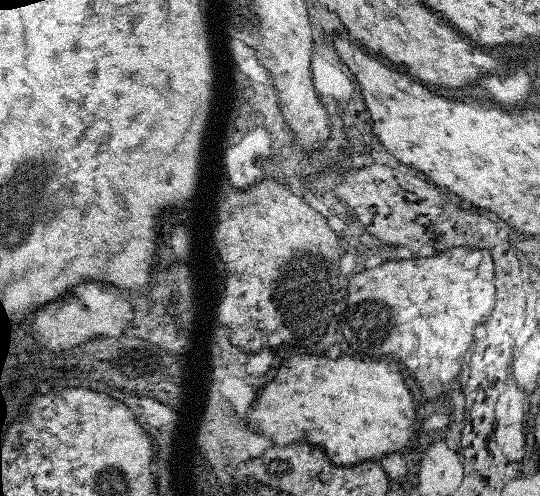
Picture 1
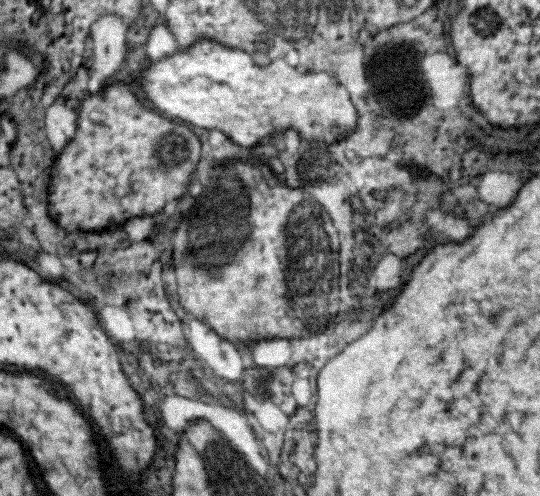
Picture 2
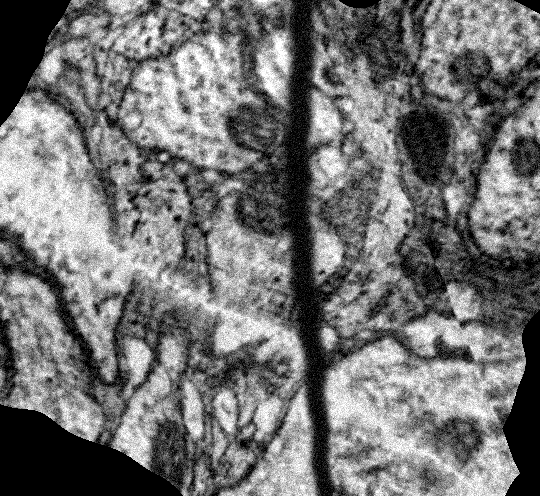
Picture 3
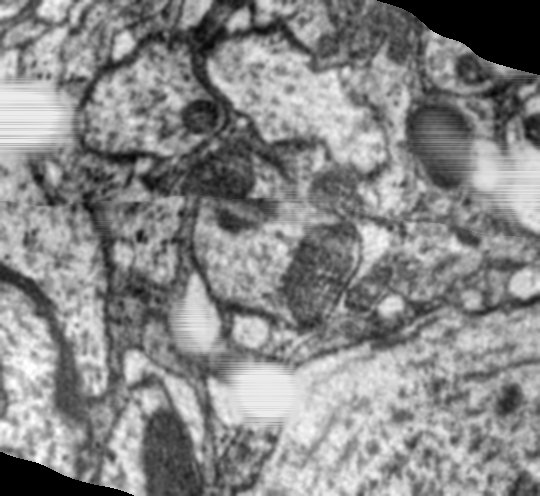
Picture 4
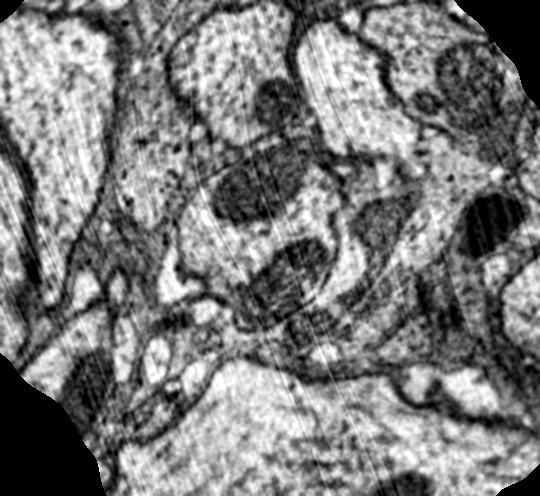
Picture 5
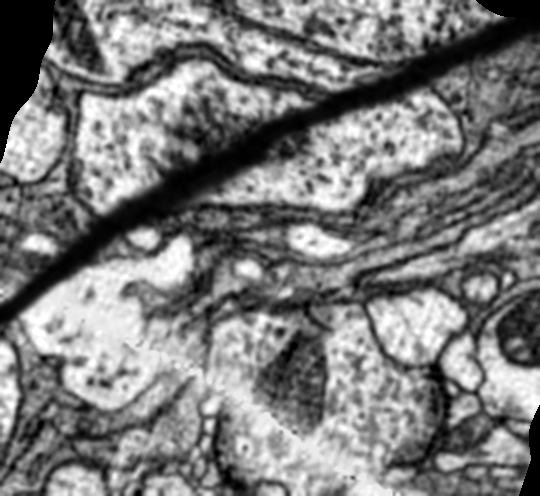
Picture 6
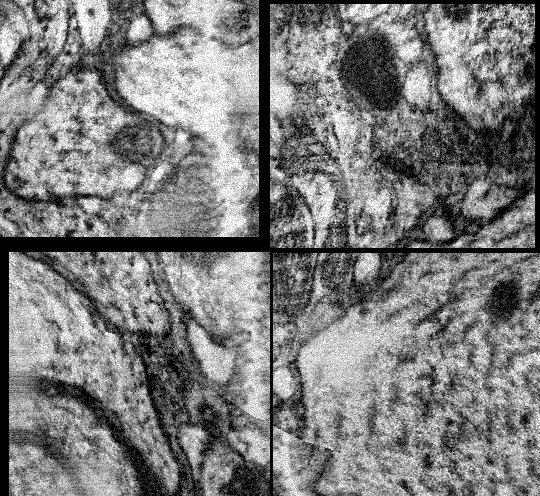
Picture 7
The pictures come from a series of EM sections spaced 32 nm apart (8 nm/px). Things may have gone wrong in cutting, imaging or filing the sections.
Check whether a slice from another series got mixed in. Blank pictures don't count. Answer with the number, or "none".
6

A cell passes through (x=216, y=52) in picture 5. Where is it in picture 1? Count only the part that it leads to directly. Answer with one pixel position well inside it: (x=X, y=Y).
(x=423, y=305)

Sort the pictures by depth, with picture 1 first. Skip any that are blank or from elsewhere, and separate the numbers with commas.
1, 3, 5, 7, 4, 2

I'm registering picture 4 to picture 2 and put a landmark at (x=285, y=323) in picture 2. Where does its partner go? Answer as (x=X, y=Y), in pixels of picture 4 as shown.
(x=274, y=304)

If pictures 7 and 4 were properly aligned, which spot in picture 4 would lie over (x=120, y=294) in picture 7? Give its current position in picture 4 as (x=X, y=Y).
(x=140, y=231)

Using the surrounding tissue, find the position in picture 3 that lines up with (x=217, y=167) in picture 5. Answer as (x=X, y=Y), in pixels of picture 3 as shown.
(x=222, y=192)

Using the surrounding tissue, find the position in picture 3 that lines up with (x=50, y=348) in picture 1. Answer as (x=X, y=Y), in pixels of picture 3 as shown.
(x=472, y=293)

